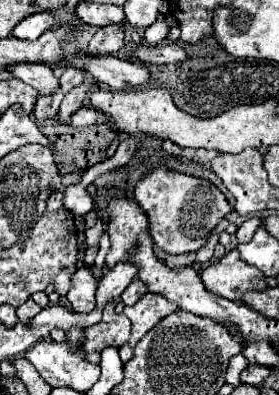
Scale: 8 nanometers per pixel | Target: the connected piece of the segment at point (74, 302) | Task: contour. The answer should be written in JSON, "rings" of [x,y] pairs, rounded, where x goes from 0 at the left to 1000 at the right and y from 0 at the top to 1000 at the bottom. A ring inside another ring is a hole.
{"rings":[[[319,673],[283,678],[254,704],[254,734],[240,739],[240,759],[269,790],[326,790],[341,780],[341,739],[348,739],[348,704]]]}

